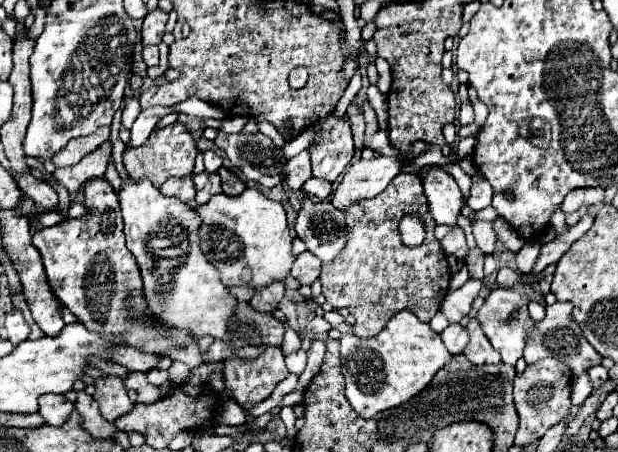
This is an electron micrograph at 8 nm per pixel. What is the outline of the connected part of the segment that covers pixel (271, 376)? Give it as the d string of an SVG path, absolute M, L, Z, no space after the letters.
M268 347L254 361L244 361L238 357L226 359L224 367L224 383L234 391L234 399L244 409L252 409L260 401L268 399L286 375L288 369L278 347Z

